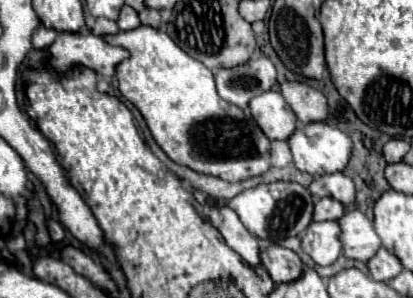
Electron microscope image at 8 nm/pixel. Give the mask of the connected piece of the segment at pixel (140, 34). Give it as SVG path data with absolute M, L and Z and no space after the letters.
M140 25L140 29L104 35L104 39L130 53L116 67L120 93L142 113L154 141L174 163L230 183L270 169L270 139L248 113L240 113L234 105L228 109L228 101L216 91L212 71L184 53L164 31Z

